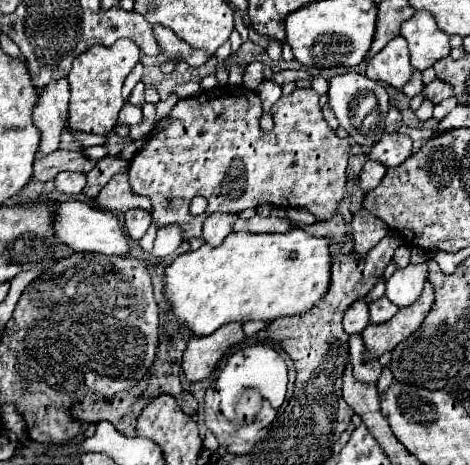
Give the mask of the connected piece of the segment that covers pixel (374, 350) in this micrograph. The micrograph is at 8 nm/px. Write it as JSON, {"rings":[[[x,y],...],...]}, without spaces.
{"rings":[[[427,281],[427,287],[423,287],[423,295],[415,303],[401,307],[395,313],[395,317],[385,321],[383,325],[367,325],[361,333],[367,345],[365,357],[367,359],[379,357],[385,351],[391,351],[397,343],[405,341],[409,335],[413,335],[421,327],[427,313],[431,311],[433,301],[435,301],[435,289]]]}

